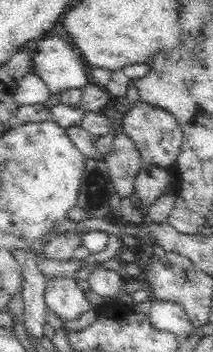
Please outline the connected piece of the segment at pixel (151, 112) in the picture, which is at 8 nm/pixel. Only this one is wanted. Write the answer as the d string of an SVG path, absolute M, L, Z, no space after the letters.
M137 101L128 106L127 113L118 119L118 123L123 127L135 147L140 151L145 164L159 166L162 169L169 169L175 163L182 146L184 132L178 125L176 118L169 111L153 107L146 102Z

